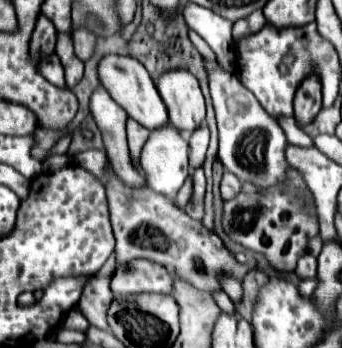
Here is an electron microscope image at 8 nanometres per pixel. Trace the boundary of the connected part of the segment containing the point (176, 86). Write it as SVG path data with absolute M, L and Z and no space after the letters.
M185 68L163 72L157 80L157 90L167 104L169 122L179 132L193 132L205 120L205 100L199 80Z

